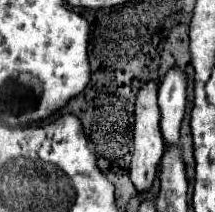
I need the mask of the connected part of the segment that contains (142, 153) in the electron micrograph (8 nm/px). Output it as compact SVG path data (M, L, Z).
M148 82L138 92L136 126L134 126L134 156L130 164L130 180L138 194L148 192L154 182L158 162L164 154L160 134L160 108L156 102L158 84Z

